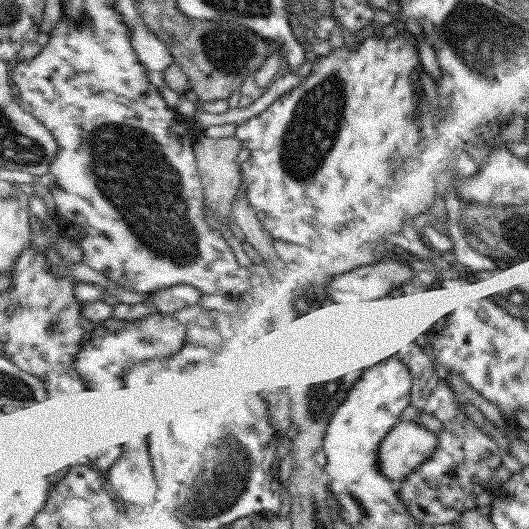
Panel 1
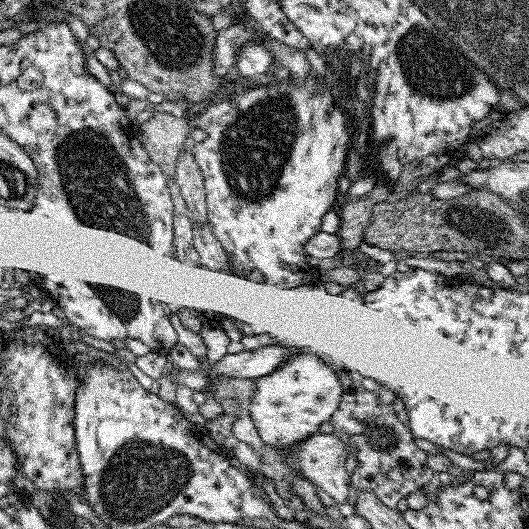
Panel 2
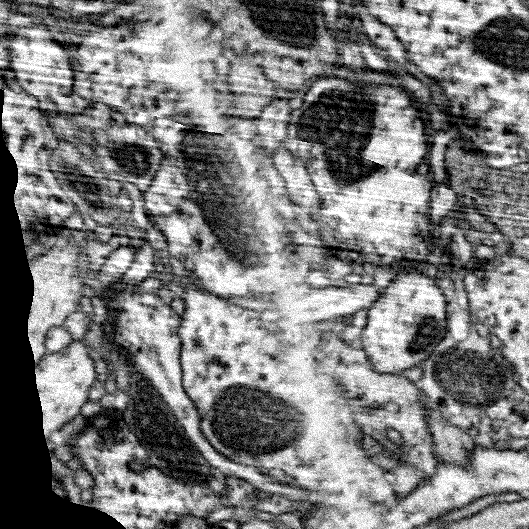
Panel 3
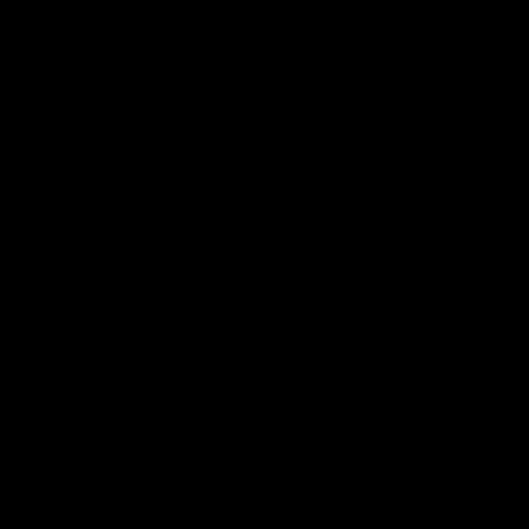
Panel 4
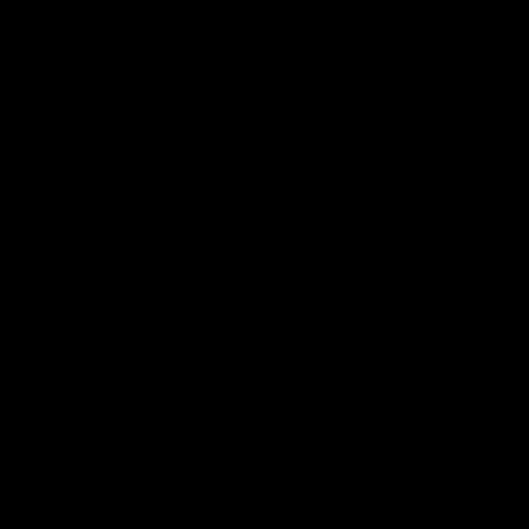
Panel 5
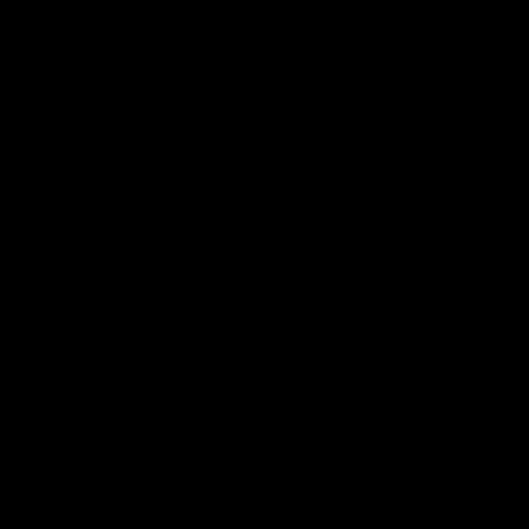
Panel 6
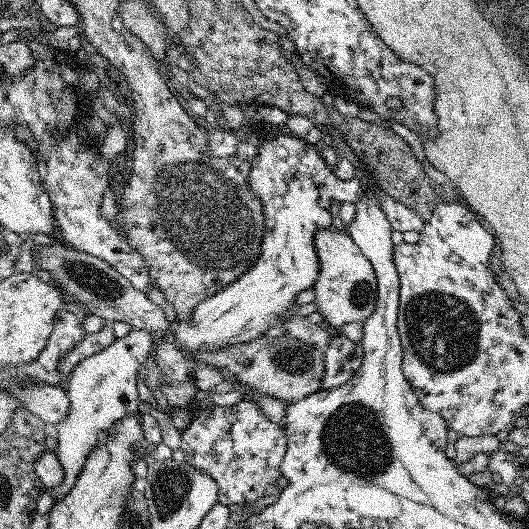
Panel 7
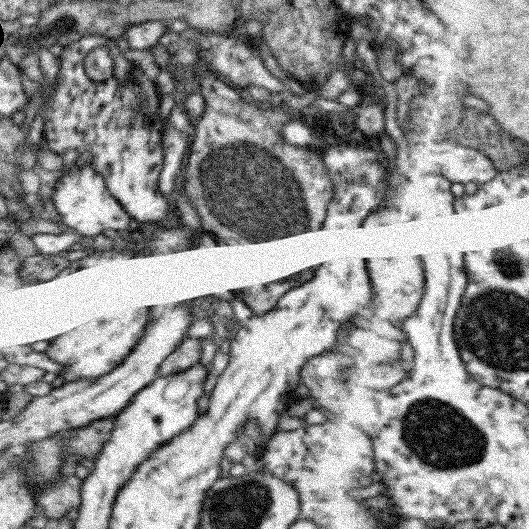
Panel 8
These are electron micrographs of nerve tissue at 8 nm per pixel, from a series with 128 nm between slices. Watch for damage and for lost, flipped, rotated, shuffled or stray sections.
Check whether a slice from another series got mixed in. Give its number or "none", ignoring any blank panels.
none

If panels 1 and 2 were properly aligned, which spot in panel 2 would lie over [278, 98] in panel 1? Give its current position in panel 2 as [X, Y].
[223, 92]

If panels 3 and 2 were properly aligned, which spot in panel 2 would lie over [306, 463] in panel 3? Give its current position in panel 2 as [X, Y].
[199, 502]

